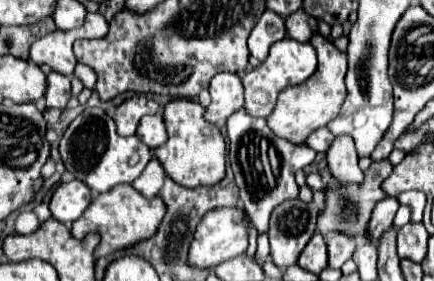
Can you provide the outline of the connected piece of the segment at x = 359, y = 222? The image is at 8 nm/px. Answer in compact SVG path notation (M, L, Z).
M388 158L372 162L370 168L364 172L362 188L346 188L346 192L334 192L334 180L330 180L330 172L328 170L330 168L320 170L322 182L324 182L324 196L326 196L326 200L324 200L326 206L320 212L320 216L318 216L318 230L320 230L320 234L328 236L328 234L334 234L334 232L346 232L348 236L362 236L362 238L366 238L368 222L370 222L370 216L372 216L374 204L386 196L386 192L382 190L382 182L394 170L392 162Z

